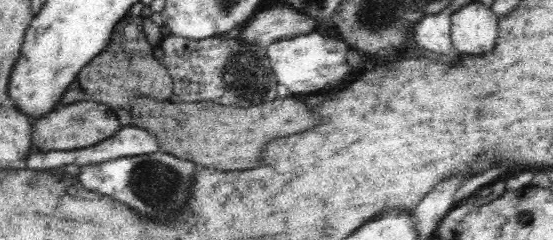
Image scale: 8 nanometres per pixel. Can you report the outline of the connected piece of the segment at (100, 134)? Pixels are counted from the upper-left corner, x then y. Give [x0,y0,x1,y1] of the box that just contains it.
[32,99,121,151]

